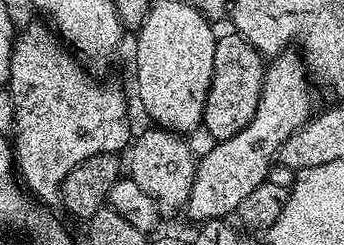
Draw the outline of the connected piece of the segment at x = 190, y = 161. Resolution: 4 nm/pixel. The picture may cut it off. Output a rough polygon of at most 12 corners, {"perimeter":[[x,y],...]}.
{"perimeter":[[146,131],[129,148],[128,177],[181,212],[196,182],[181,134]]}

